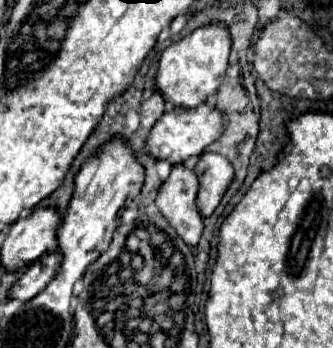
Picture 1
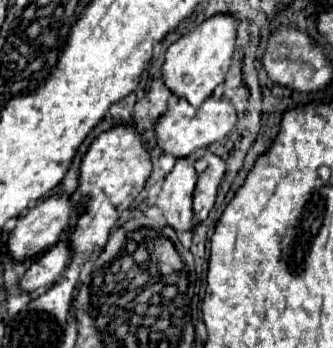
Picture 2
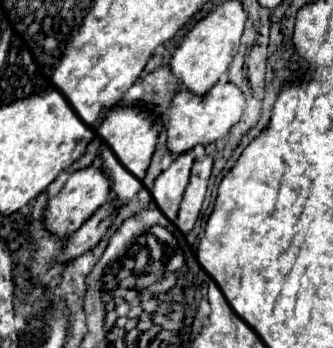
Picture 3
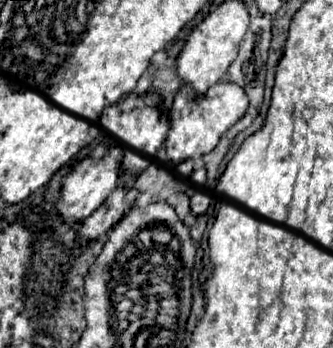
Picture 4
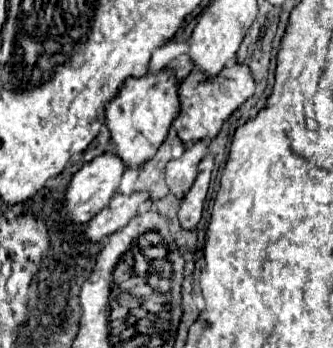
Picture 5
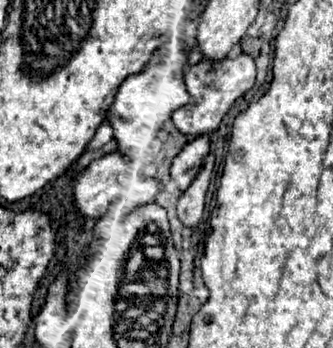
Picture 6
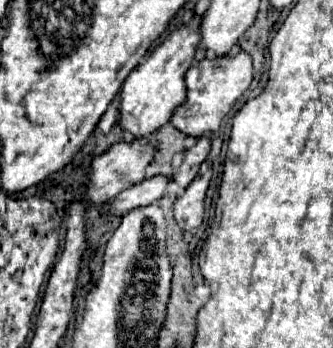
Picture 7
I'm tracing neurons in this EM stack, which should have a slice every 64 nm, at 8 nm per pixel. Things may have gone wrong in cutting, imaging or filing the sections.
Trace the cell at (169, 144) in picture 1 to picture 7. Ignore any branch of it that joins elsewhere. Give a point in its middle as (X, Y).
(213, 86)

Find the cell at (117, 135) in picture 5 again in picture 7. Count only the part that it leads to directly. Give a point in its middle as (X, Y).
(150, 95)

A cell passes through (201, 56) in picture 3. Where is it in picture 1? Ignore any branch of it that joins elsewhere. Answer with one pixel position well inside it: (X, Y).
(190, 71)

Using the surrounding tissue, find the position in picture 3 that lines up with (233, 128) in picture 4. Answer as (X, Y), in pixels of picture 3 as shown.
(236, 119)

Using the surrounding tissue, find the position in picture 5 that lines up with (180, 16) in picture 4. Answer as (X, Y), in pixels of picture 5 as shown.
(183, 10)

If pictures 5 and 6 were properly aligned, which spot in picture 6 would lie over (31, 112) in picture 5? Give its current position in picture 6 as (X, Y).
(29, 116)

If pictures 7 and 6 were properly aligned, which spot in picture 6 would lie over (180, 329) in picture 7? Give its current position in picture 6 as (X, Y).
(182, 325)

